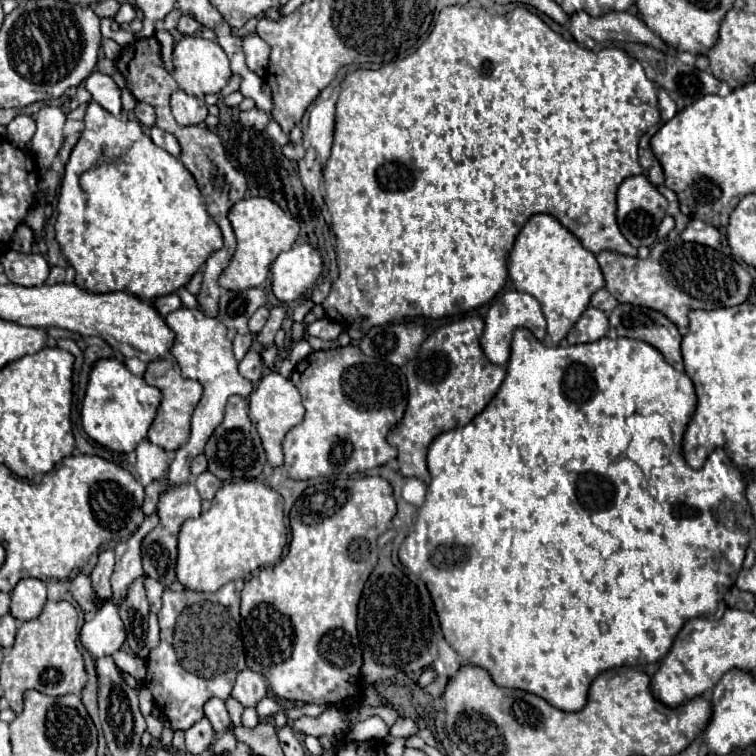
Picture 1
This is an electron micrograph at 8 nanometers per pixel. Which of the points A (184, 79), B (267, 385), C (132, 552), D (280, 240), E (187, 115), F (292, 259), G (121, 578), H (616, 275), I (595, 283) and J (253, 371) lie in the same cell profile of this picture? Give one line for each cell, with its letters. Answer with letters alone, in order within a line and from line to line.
A
B
C G
D
E
F
H
I
J

